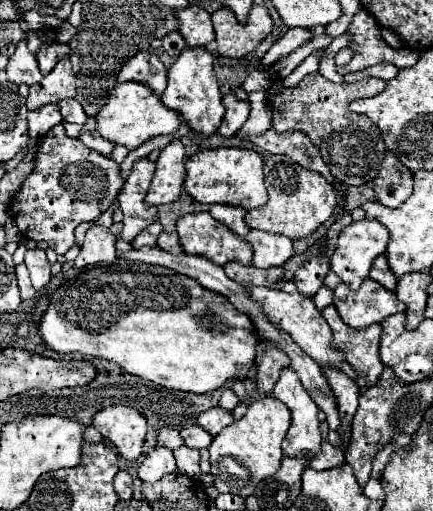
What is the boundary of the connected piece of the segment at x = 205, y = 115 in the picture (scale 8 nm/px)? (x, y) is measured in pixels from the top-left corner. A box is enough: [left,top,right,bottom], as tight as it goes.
[162,48,226,136]

